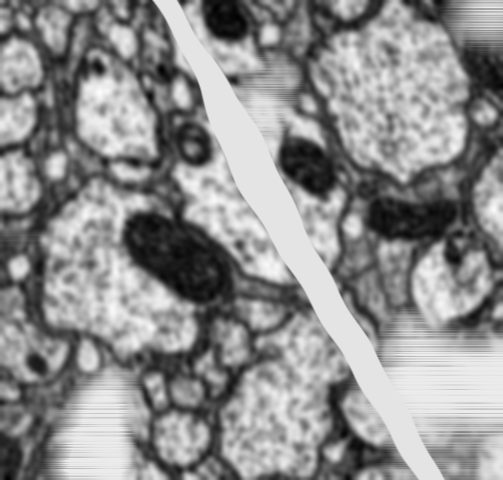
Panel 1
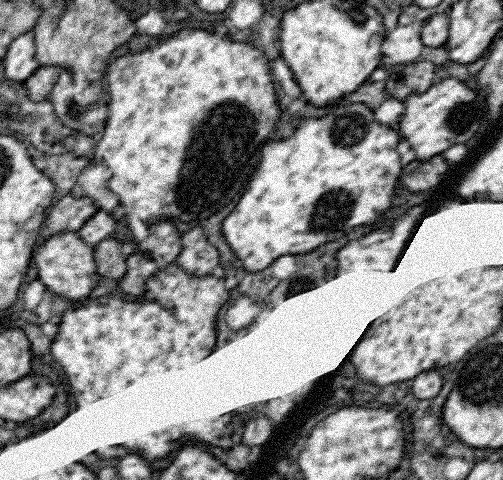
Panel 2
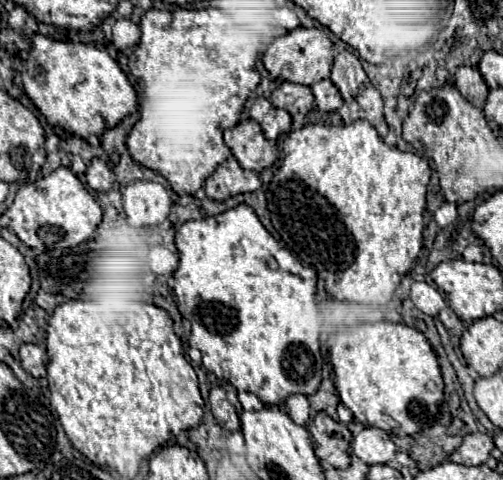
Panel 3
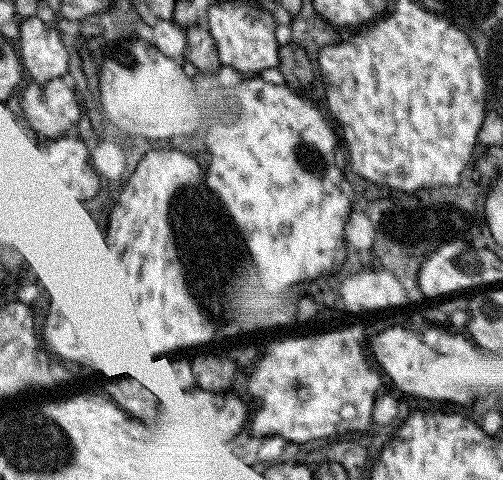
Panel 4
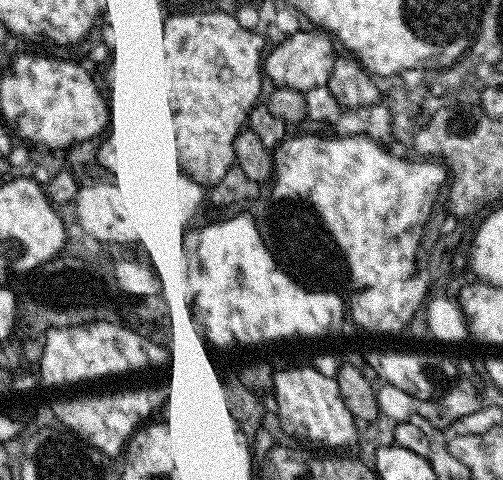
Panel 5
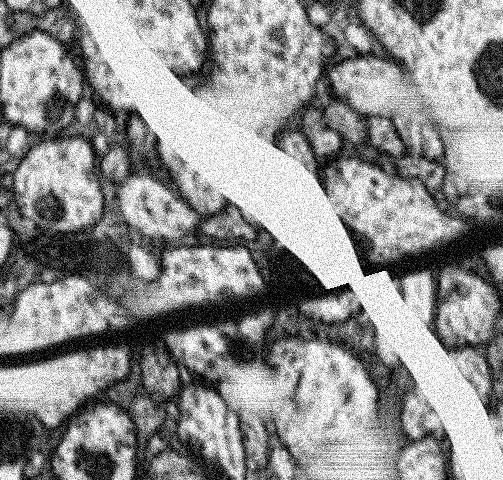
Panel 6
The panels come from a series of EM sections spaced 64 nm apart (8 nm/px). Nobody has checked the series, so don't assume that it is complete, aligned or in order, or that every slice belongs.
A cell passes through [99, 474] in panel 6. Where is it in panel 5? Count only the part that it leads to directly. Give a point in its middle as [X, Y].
[157, 475]

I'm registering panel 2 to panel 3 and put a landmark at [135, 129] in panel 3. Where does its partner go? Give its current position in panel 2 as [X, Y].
[214, 439]

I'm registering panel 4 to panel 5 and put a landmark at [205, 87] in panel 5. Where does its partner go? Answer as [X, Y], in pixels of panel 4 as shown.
[318, 367]

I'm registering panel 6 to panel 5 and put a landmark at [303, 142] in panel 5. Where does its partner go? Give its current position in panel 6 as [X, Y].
[360, 165]

